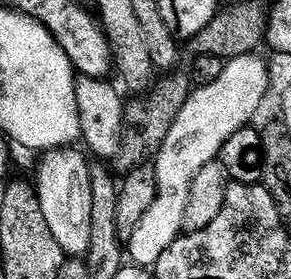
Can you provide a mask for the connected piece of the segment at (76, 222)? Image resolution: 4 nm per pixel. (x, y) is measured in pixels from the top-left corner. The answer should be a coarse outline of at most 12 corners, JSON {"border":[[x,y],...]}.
{"border":[[42,151],[39,210],[69,258],[91,242],[86,153]]}

